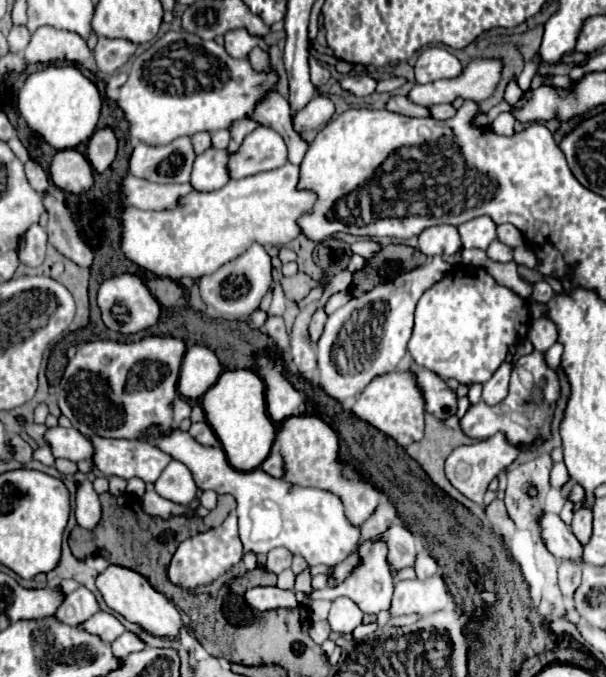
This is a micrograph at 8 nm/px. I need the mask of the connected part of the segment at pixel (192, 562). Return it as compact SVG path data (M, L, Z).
M232 512L218 528L212 528L208 532L202 532L202 534L196 534L194 538L188 538L184 540L176 554L172 556L170 560L170 566L168 566L168 578L186 588L186 590L192 590L200 584L206 584L206 582L212 582L216 580L222 572L226 572L230 566L234 566L236 562L240 562L244 550L242 550L242 542L238 538L238 524L236 524L236 514Z

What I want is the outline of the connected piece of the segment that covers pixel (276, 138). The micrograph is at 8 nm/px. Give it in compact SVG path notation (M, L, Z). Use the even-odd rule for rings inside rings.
M260 126L248 134L236 154L230 154L230 178L246 178L258 172L280 168L288 162L284 138L268 126Z

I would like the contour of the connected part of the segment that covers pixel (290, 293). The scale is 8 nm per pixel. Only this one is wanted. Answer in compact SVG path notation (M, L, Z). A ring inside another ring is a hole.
M298 272L290 278L282 278L284 294L286 294L288 300L294 300L294 302L300 302L316 286L318 286L318 282L314 278L310 278L308 274L304 274L304 272Z

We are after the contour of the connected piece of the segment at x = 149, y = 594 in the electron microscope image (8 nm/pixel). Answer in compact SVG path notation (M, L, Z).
M110 564L104 572L98 574L96 578L96 586L100 590L100 594L104 596L106 604L116 610L118 614L122 614L124 618L128 618L130 622L140 624L144 630L156 634L156 636L164 636L164 638L176 638L178 628L182 626L180 622L180 612L178 608L164 596L160 594L148 578L144 578L144 574L130 570L126 566L116 566Z

